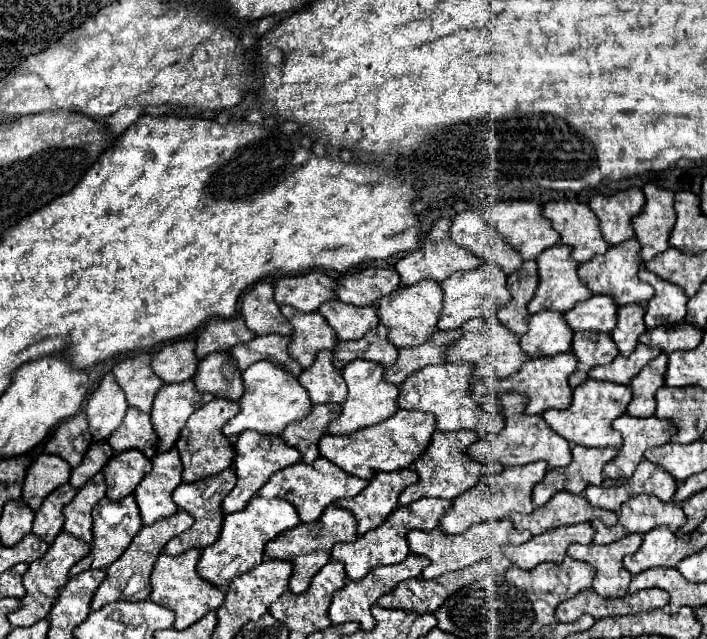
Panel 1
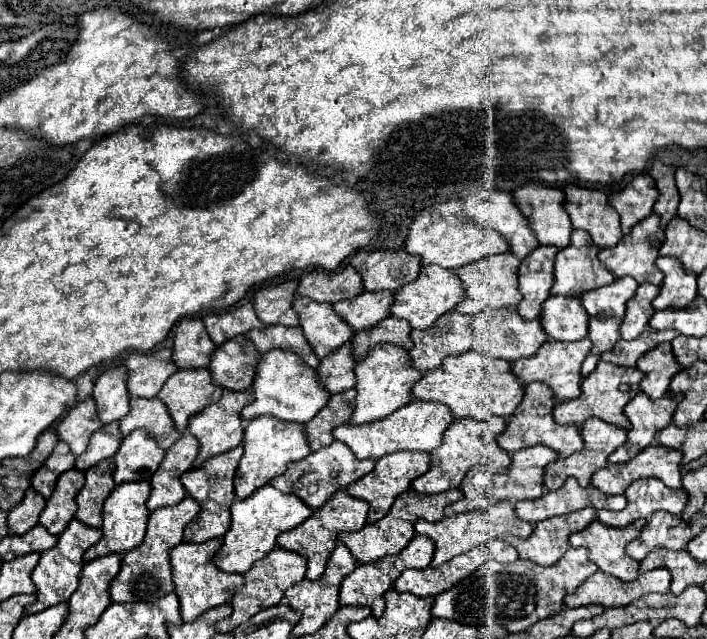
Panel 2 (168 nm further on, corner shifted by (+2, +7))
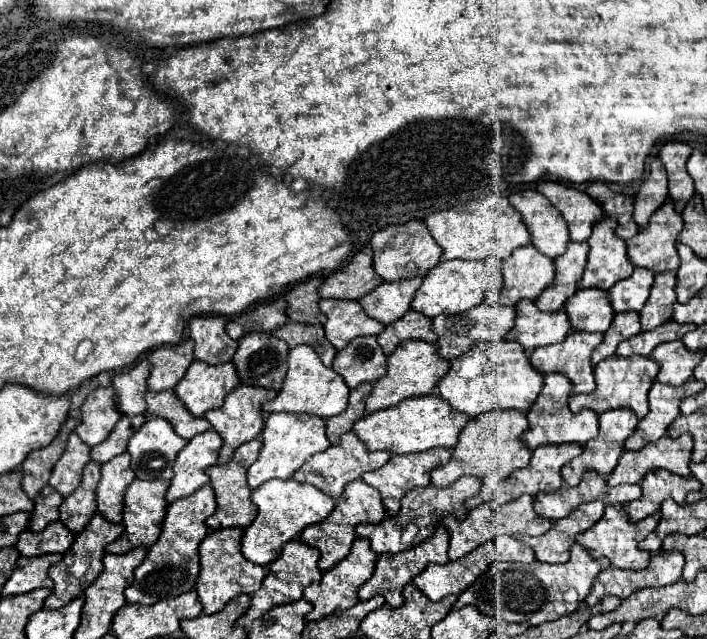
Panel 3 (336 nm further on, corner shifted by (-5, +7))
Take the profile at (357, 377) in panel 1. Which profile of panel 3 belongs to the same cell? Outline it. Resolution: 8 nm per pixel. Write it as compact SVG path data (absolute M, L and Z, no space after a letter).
M405 341L401 343L393 355L389 355L387 361L387 373L379 381L375 381L371 395L367 397L367 413L395 407L399 401L407 397L419 397L429 395L437 387L437 383L443 379L443 375L449 371L449 361L439 355L439 349L435 343L427 341Z

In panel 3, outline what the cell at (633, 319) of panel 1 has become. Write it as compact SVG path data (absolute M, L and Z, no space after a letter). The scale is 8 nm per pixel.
M675 271L657 273L651 295L641 311L641 329L651 331L663 325L673 317L673 303L677 301L675 295Z

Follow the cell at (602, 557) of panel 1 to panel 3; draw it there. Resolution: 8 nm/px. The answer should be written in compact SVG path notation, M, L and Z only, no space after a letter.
M607 505L605 515L591 529L577 535L577 543L581 547L585 547L597 559L607 557L611 561L611 565L615 565L619 569L645 569L645 565L649 565L651 553L639 549L639 537L645 539L649 533L653 533L659 523L659 517L661 517L659 513L653 513L637 523L629 523L629 517L625 517L623 505Z

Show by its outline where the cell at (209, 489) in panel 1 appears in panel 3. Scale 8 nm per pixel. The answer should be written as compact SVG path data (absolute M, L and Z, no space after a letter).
M259 439L247 441L245 445L241 445L235 451L233 459L227 465L211 465L207 469L207 475L211 477L211 485L217 495L217 511L211 517L207 517L207 521L205 521L209 529L221 529L221 527L241 527L243 529L255 519L257 505L253 505L253 501L251 501L251 489L249 489L245 477L247 477L249 465L253 465L253 461L257 461L259 449L261 449Z

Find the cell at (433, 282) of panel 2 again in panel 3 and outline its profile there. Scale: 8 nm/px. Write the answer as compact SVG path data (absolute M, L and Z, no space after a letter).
M441 261L435 269L427 273L423 285L417 289L411 307L427 317L437 317L441 313L461 313L483 303L487 289L501 289L501 261L499 261L499 283L495 271L485 261Z

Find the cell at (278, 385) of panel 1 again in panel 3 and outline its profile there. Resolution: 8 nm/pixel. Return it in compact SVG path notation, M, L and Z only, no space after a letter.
M299 345L299 347L291 349L289 357L287 357L287 365L289 365L289 371L287 371L285 383L283 383L281 391L277 393L277 397L263 405L265 413L273 413L273 411L309 413L309 415L319 415L323 419L343 413L343 409L347 407L347 401L349 401L349 387L339 373L335 373L331 367L325 367L321 363L321 359L313 351L313 347Z

